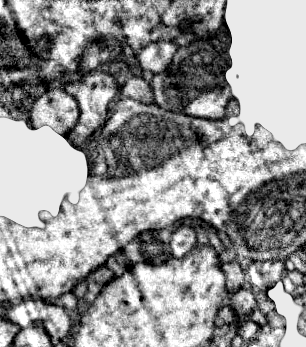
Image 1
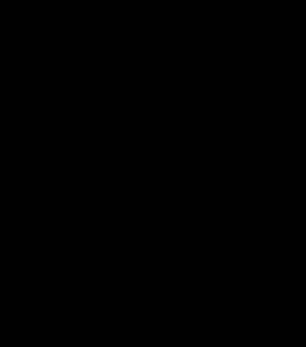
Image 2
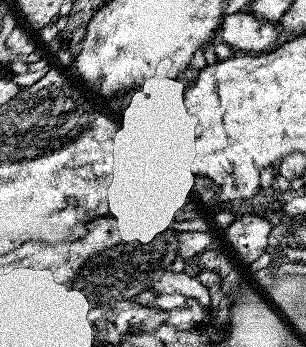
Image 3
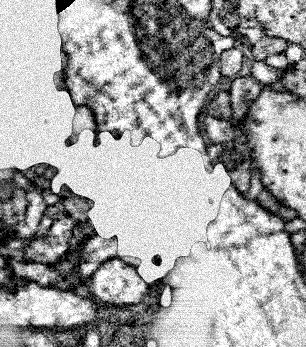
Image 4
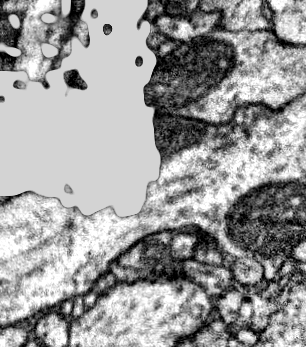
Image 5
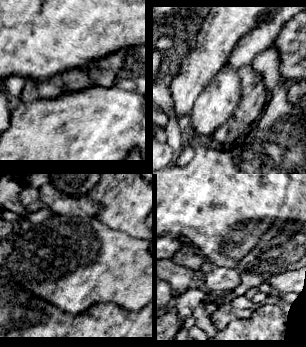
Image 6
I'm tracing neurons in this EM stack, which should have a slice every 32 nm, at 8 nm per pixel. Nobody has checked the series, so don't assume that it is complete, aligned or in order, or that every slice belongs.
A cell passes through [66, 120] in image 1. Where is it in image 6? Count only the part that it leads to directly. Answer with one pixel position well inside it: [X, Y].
[215, 104]

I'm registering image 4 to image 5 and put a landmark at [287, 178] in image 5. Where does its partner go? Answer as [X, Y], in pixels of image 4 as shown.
[133, 36]

